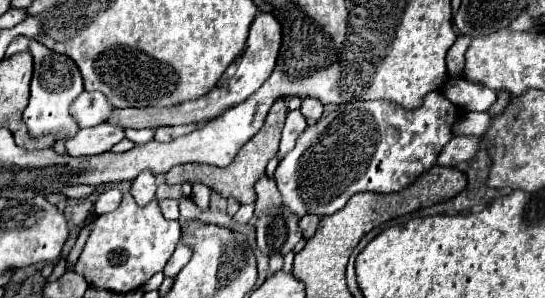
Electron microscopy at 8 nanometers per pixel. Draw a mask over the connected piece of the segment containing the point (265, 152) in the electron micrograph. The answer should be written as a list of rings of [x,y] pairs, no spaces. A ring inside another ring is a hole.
[[[278,98],[272,106],[272,110],[268,112],[268,118],[262,126],[260,132],[254,134],[252,140],[248,140],[240,152],[236,154],[236,158],[232,160],[230,166],[226,168],[216,168],[216,166],[208,166],[208,164],[182,164],[182,166],[174,166],[170,172],[164,174],[164,182],[166,184],[184,184],[184,182],[202,182],[208,188],[220,192],[226,198],[236,198],[240,204],[252,204],[256,202],[256,192],[254,192],[254,184],[256,180],[264,174],[264,168],[268,164],[268,160],[278,152],[278,142],[280,142],[280,134],[284,128],[284,118],[288,116],[288,108],[286,108],[286,100]]]

